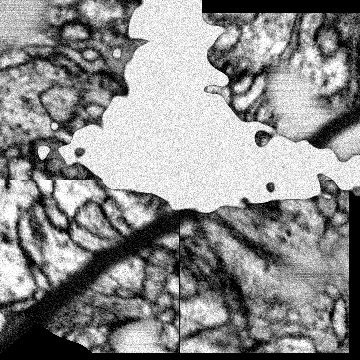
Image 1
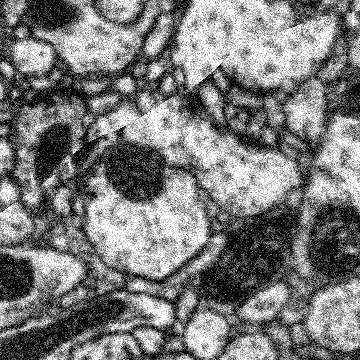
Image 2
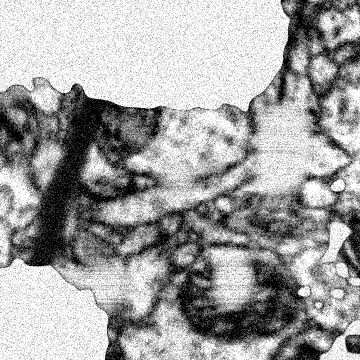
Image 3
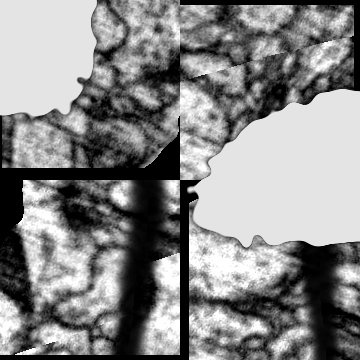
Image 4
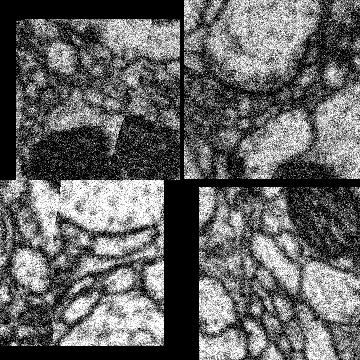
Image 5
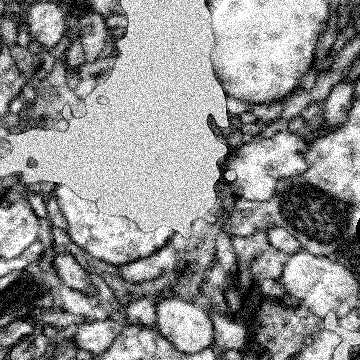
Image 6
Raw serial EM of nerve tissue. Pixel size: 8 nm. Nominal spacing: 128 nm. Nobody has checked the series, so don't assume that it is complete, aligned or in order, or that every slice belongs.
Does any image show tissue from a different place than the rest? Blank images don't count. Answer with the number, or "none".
1

